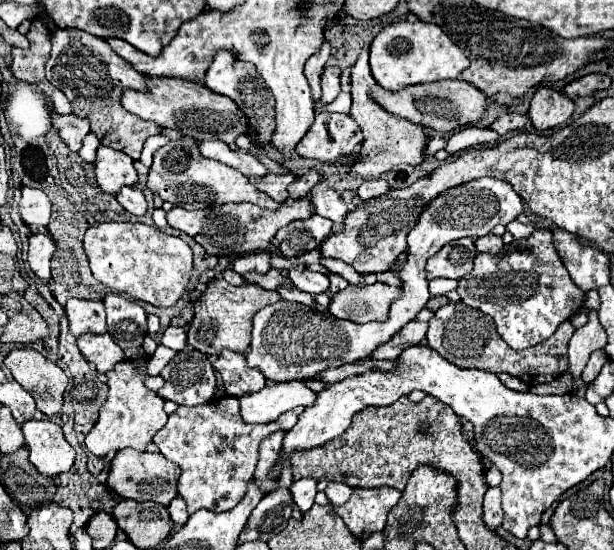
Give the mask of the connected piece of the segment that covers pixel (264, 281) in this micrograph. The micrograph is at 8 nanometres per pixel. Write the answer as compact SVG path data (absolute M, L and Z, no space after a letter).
M268 270L268 274L244 274L242 276L248 284L256 284L256 286L260 286L260 288L264 288L264 290L276 290L280 284L284 284L288 278L282 274L282 272L278 272L278 270Z

